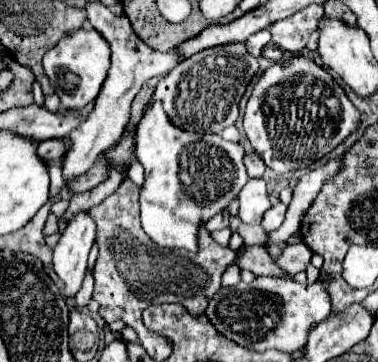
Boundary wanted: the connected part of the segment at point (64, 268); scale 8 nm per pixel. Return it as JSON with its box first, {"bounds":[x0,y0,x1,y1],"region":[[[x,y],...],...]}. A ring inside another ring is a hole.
{"bounds":[54,213,94,297],"region":[[[78,213],[62,233],[54,247],[54,271],[64,283],[64,297],[74,297],[86,275],[88,253],[94,243],[94,221],[86,213]]]}

